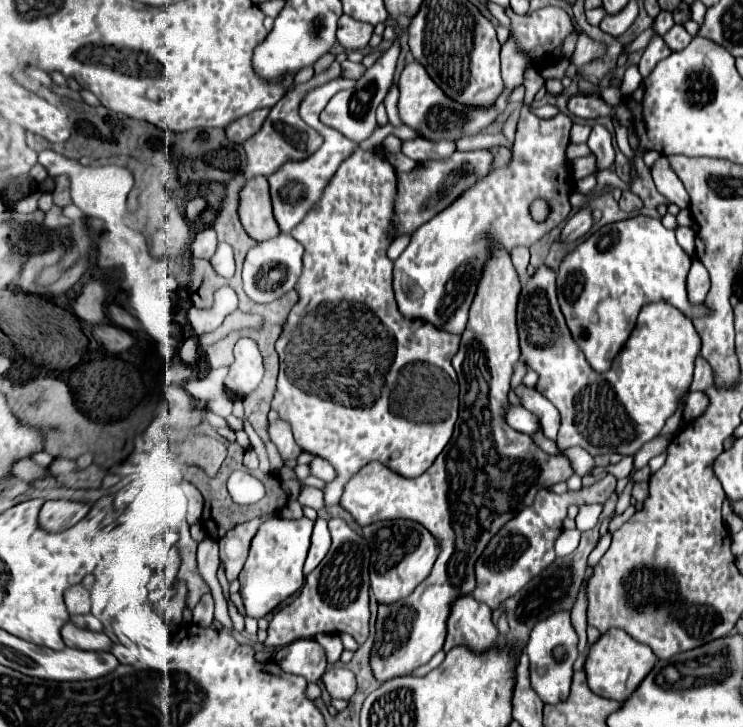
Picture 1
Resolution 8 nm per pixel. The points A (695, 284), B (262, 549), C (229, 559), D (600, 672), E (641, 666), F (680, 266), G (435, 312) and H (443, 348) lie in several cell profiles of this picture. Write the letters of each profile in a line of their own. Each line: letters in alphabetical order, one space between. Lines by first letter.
A
B
C
D E
F
G
H

